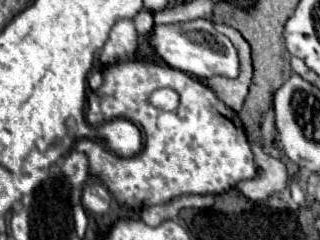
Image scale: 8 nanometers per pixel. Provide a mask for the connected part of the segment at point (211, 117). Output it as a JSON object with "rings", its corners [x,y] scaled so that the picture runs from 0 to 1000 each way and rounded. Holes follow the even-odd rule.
{"rings":[[[422,242],[372,250],[322,283],[322,350],[284,400],[272,392],[272,417],[278,417],[278,442],[272,442],[278,525],[297,533],[297,525],[316,525],[328,500],[384,483],[434,517],[434,533],[453,558],[447,625],[409,658],[372,658],[347,642],[309,583],[253,575],[234,600],[234,625],[259,633],[278,658],[278,725],[309,733],[334,767],[341,800],[359,817],[372,858],[391,858],[403,875],[441,875],[484,850],[522,850],[528,833],[578,817],[578,808],[697,808],[697,800],[716,800],[741,758],[797,742],[803,725],[791,633],[784,633],[784,608],[766,567],[766,533],[741,467],[703,442],[678,408],[666,367],[628,350],[616,325],[566,292],[547,292],[522,267],[459,267]],[[491,367],[541,367],[559,392],[559,442],[534,467],[466,442],[459,400]]]}

